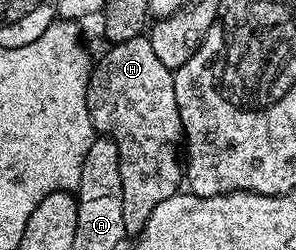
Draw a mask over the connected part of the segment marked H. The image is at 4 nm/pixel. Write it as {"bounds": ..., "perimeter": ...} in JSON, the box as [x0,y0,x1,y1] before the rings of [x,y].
{"bounds":[88,34,184,233],"perimeter":[[[145,34],[132,37],[132,41],[124,41],[123,43],[115,43],[107,46],[107,51],[103,53],[102,60],[93,64],[90,72],[90,80],[88,81],[88,113],[92,117],[92,125],[95,132],[99,136],[111,139],[116,143],[116,153],[120,161],[120,186],[124,189],[124,225],[127,232],[137,233],[142,230],[142,224],[148,221],[148,217],[152,217],[152,209],[156,209],[156,205],[160,205],[160,201],[168,201],[168,197],[179,194],[180,188],[184,183],[184,167],[180,162],[180,144],[183,142],[182,122],[180,121],[180,113],[176,105],[176,89],[174,88],[174,72],[170,71],[162,64],[160,57],[156,57],[156,52],[152,49],[149,38]]]}

